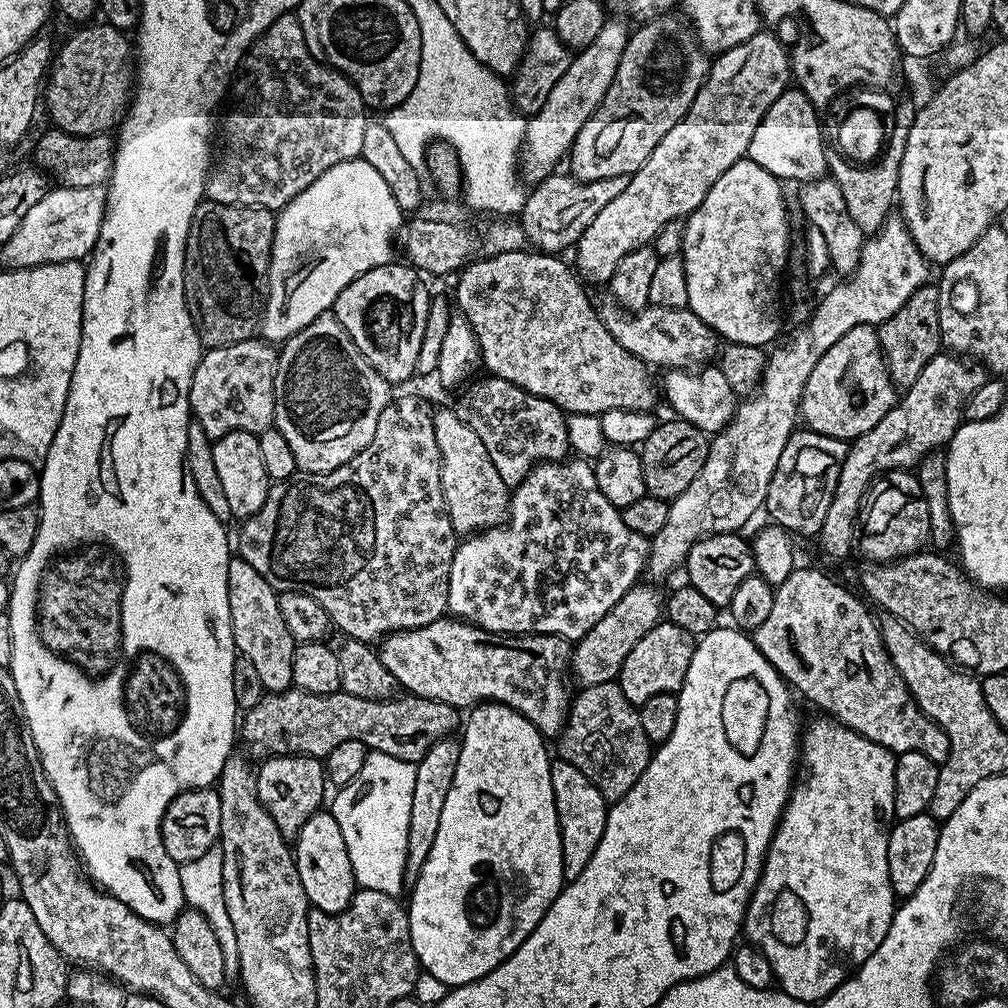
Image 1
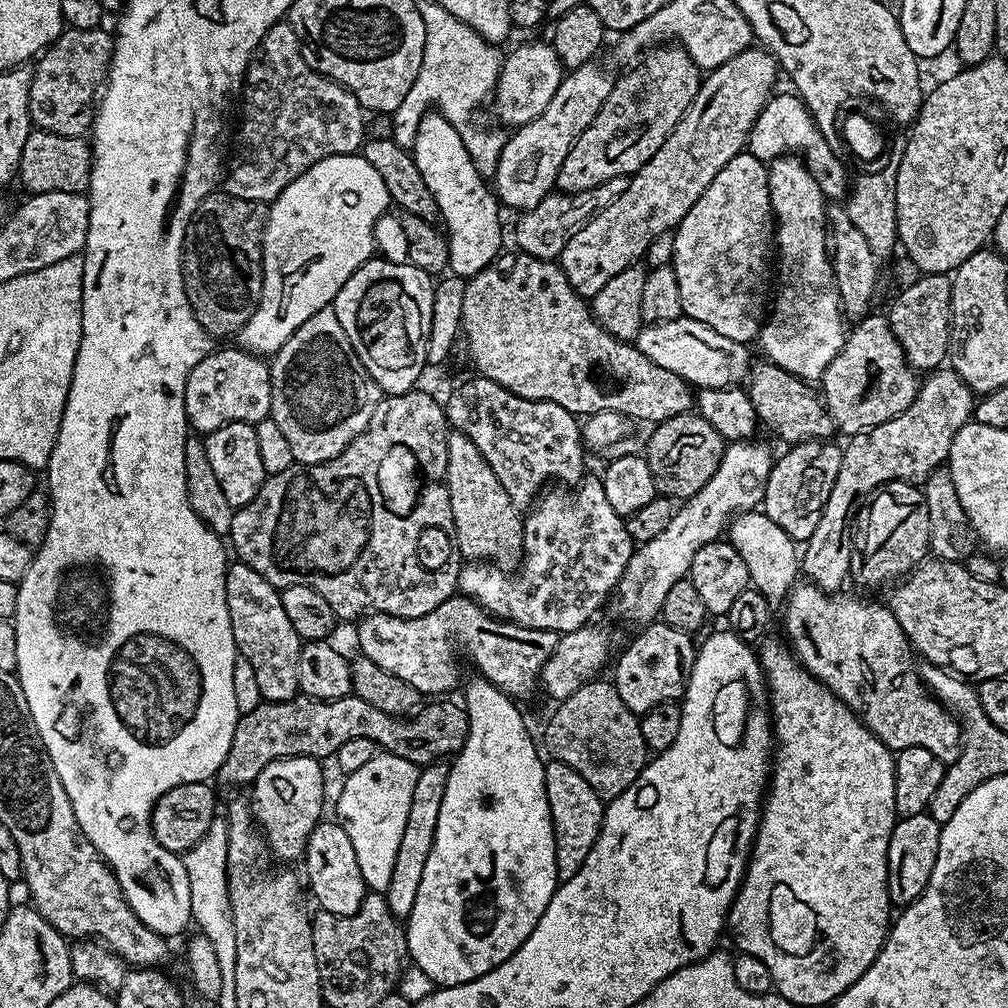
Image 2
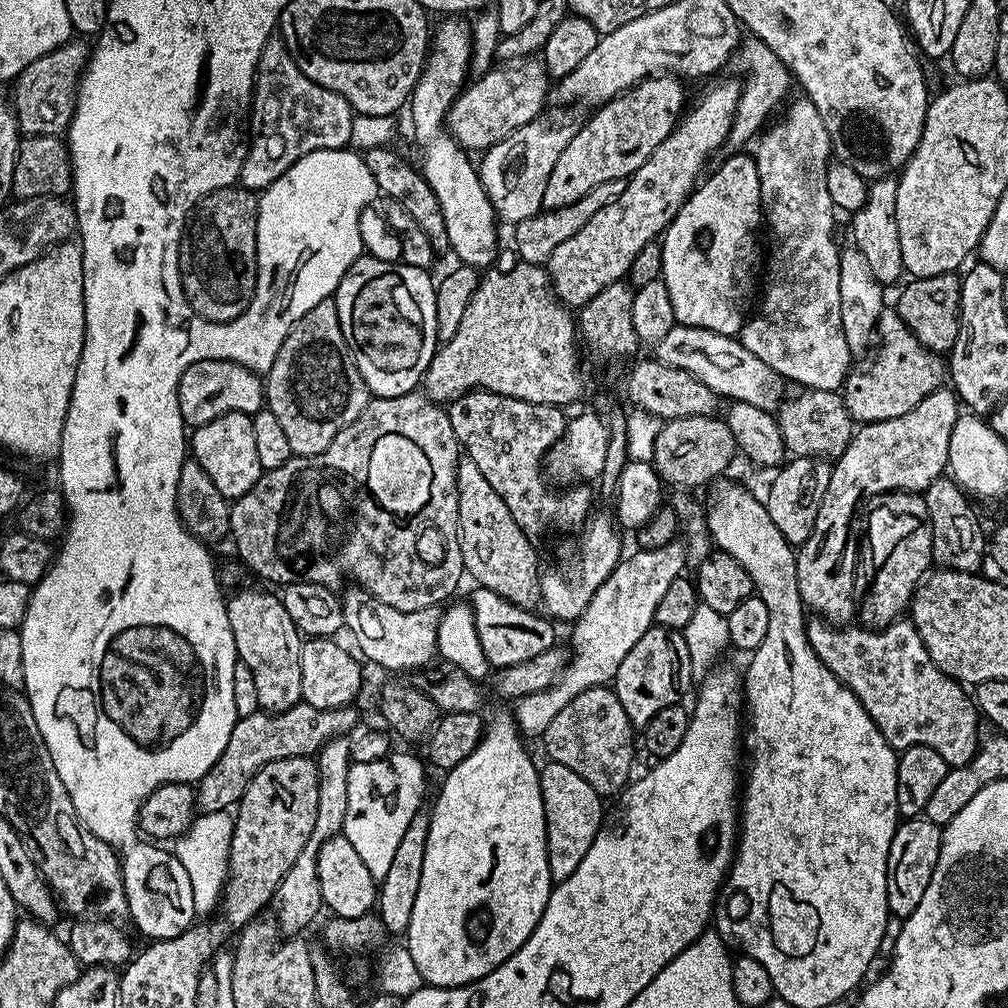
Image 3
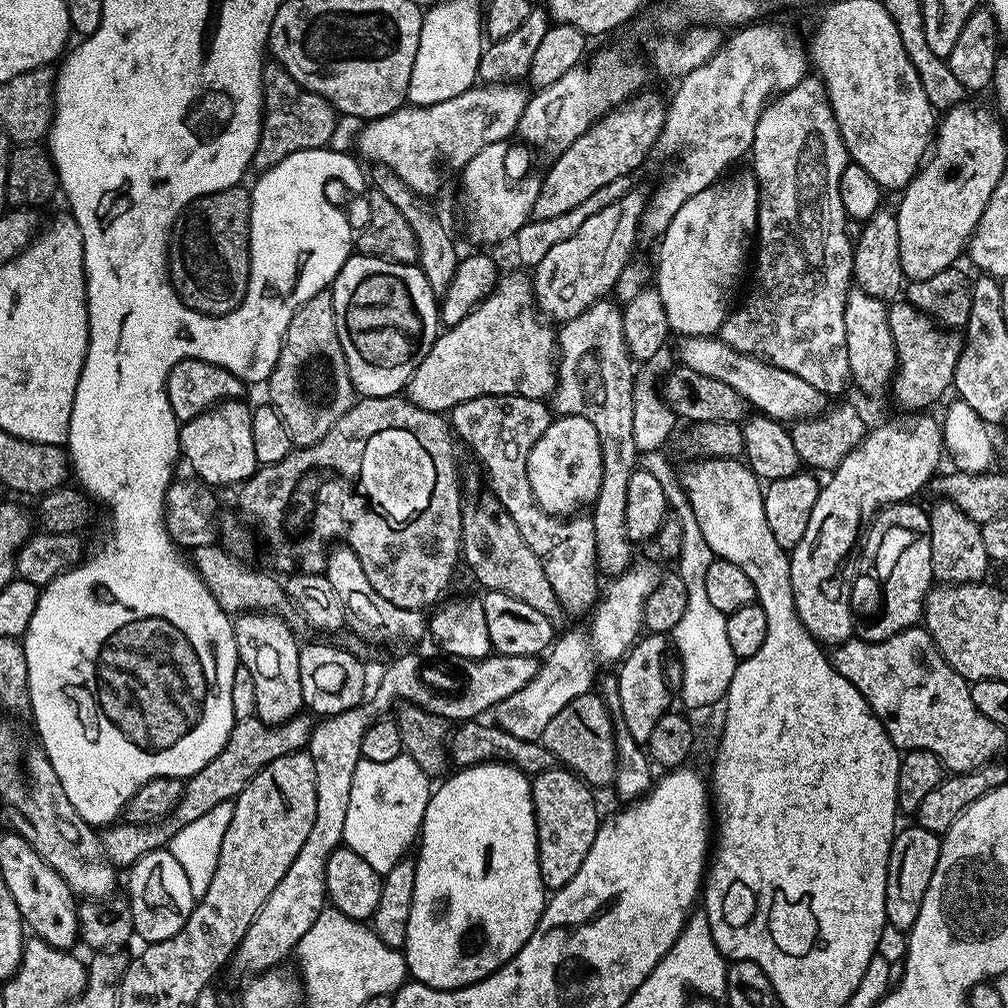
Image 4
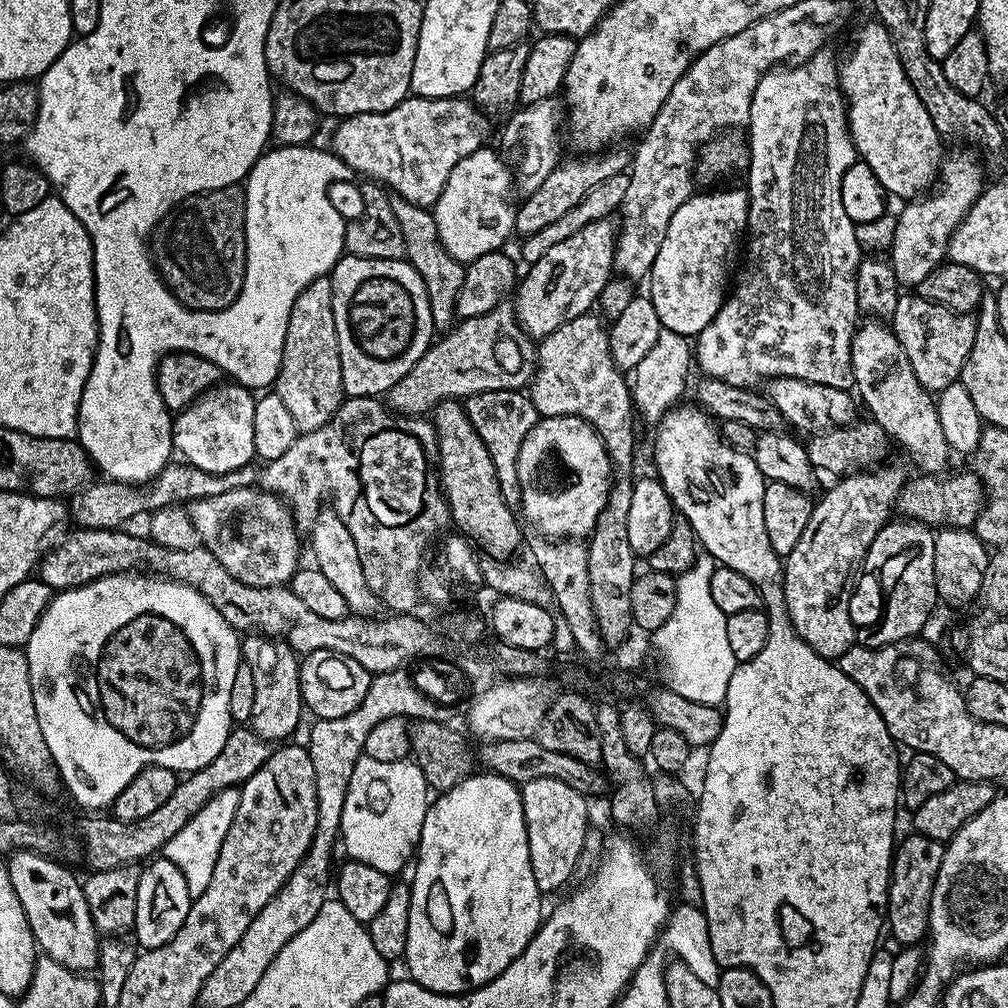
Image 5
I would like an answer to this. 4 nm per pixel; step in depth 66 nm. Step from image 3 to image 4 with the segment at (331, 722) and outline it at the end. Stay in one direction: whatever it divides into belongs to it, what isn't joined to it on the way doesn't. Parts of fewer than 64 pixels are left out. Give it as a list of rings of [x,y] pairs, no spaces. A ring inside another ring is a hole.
[[[308,714],[295,716],[281,724],[267,724],[257,720],[255,716],[237,720],[226,738],[226,746],[222,746],[222,750],[218,750],[218,754],[210,758],[210,762],[206,762],[202,770],[198,770],[193,776],[184,780],[182,798],[176,803],[176,808],[169,816],[151,824],[113,822],[99,833],[100,844],[104,847],[106,858],[113,868],[128,870],[138,862],[138,858],[151,852],[161,851],[172,841],[174,834],[182,830],[182,826],[190,826],[194,818],[202,818],[202,814],[214,810],[214,806],[222,802],[235,801],[236,797],[242,794],[242,790],[246,790],[251,780],[263,768],[270,766],[270,762],[286,754],[305,751],[312,737],[313,727],[313,717]]]

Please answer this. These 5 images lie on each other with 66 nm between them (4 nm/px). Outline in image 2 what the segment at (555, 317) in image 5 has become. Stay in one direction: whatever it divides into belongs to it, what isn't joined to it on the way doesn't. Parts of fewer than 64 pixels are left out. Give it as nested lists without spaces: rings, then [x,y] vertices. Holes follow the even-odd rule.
[[[749,46],[701,79],[698,94],[666,142],[632,173],[626,190],[610,206],[582,225],[558,257],[560,269],[579,296],[591,298],[614,274],[637,263],[656,236],[672,232],[686,218],[690,206],[702,198],[726,162],[745,151],[750,130],[773,95],[776,72],[778,76],[776,57],[771,52]]]

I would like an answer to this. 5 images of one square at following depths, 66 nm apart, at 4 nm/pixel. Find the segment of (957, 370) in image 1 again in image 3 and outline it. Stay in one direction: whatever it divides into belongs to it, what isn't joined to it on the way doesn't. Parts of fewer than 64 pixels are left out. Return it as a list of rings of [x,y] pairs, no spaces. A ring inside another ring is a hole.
[[[942,386],[938,390],[934,390],[934,394],[926,394],[926,398],[922,398],[922,402],[918,402],[918,406],[914,406],[914,410],[910,410],[910,414],[902,414],[902,418],[890,418],[889,420],[875,420],[872,424],[860,424],[855,429],[852,440],[846,446],[845,452],[834,460],[832,464],[832,473],[830,474],[830,486],[826,486],[826,498],[822,498],[822,506],[818,506],[818,518],[814,522],[814,530],[810,530],[810,538],[806,538],[804,544],[799,545],[796,552],[796,573],[798,574],[798,590],[804,599],[805,609],[812,608],[817,617],[823,618],[829,624],[844,626],[849,623],[848,620],[854,616],[854,596],[852,600],[852,591],[856,588],[856,568],[858,572],[858,548],[856,552],[856,544],[852,541],[852,515],[856,512],[856,507],[859,506],[860,500],[864,500],[867,496],[871,498],[879,498],[885,492],[915,492],[923,494],[930,486],[930,482],[934,482],[939,476],[945,475],[948,468],[948,455],[950,454],[950,434],[954,434],[954,430],[958,427],[956,420],[962,413],[962,405],[953,389],[948,386]]]

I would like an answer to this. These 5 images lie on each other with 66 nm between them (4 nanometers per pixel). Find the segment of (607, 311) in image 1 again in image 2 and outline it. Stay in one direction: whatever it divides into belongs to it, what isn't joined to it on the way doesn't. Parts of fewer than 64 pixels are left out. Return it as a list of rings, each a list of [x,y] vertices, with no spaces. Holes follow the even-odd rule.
[[[686,315],[670,322],[641,327],[634,343],[650,362],[658,362],[665,370],[674,370],[674,374],[697,389],[730,388],[739,385],[746,376],[745,345],[725,338],[718,330],[710,330],[710,326]]]

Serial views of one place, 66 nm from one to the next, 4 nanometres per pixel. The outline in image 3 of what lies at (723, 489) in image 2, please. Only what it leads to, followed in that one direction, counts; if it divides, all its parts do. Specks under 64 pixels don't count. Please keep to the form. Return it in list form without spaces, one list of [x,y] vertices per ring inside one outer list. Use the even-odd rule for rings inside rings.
[[[679,539],[672,540],[666,546],[658,546],[658,550],[641,548],[633,553],[633,556],[625,555],[620,563],[614,566],[610,578],[606,578],[606,582],[602,582],[602,586],[594,590],[594,598],[590,598],[590,606],[586,606],[586,610],[582,610],[582,614],[571,625],[573,656],[571,652],[570,659],[565,663],[555,682],[548,688],[538,690],[534,694],[526,694],[515,701],[514,719],[517,729],[525,737],[543,737],[546,726],[550,726],[550,721],[569,702],[574,702],[578,694],[582,694],[587,688],[603,688],[615,681],[618,666],[622,666],[622,658],[626,658],[626,654],[634,650],[638,638],[642,638],[642,634],[646,634],[646,630],[654,626],[658,602],[662,594],[666,594],[670,582],[674,582],[674,578],[682,575],[686,568],[686,548]]]

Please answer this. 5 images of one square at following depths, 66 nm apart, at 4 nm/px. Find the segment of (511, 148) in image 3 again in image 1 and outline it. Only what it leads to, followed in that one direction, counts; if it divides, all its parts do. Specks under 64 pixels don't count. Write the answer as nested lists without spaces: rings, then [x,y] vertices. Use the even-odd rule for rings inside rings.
[[[605,19],[602,30],[598,30],[598,38],[590,42],[590,46],[579,49],[573,55],[570,66],[554,90],[550,90],[550,98],[546,98],[546,106],[538,110],[527,121],[524,130],[524,147],[520,149],[519,167],[522,176],[529,185],[535,186],[543,182],[547,176],[553,175],[560,164],[560,159],[567,157],[572,144],[578,138],[582,126],[598,110],[602,98],[606,98],[606,90],[614,82],[614,74],[618,74],[618,62],[628,45],[630,28],[620,20]]]

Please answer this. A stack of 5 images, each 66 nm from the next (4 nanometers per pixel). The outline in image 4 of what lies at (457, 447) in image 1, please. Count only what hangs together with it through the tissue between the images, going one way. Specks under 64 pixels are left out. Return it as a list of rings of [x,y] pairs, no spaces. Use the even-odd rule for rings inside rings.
[[[485,494],[478,504],[463,505],[462,511],[462,560],[472,572],[480,575],[483,586],[490,592],[501,592],[523,598],[534,610],[546,614],[550,619],[553,633],[567,631],[568,617],[547,581],[542,562],[538,560],[530,546],[522,540],[510,514],[503,509],[491,494]]]

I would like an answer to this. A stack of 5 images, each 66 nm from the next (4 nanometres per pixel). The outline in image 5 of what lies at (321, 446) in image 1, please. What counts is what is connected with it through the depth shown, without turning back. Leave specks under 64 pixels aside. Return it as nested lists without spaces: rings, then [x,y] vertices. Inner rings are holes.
[[[320,276],[294,298],[274,390],[290,410],[297,433],[318,430],[340,409],[346,397],[342,386],[342,358],[334,326],[334,290],[328,276]]]

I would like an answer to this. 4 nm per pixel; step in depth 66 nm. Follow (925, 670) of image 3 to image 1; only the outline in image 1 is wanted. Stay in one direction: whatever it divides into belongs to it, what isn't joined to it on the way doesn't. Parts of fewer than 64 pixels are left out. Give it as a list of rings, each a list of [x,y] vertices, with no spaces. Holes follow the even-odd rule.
[[[793,567],[791,574],[775,585],[775,590],[774,607],[766,622],[756,628],[754,639],[760,653],[789,685],[810,703],[825,708],[829,717],[870,738],[870,742],[878,742],[878,746],[889,752],[917,752],[926,754],[926,758],[936,764],[943,764],[950,754],[948,735],[914,702],[902,674],[898,674],[894,662],[888,657],[877,617],[872,617],[873,609],[859,595],[856,597],[850,589],[835,584],[816,568]]]

